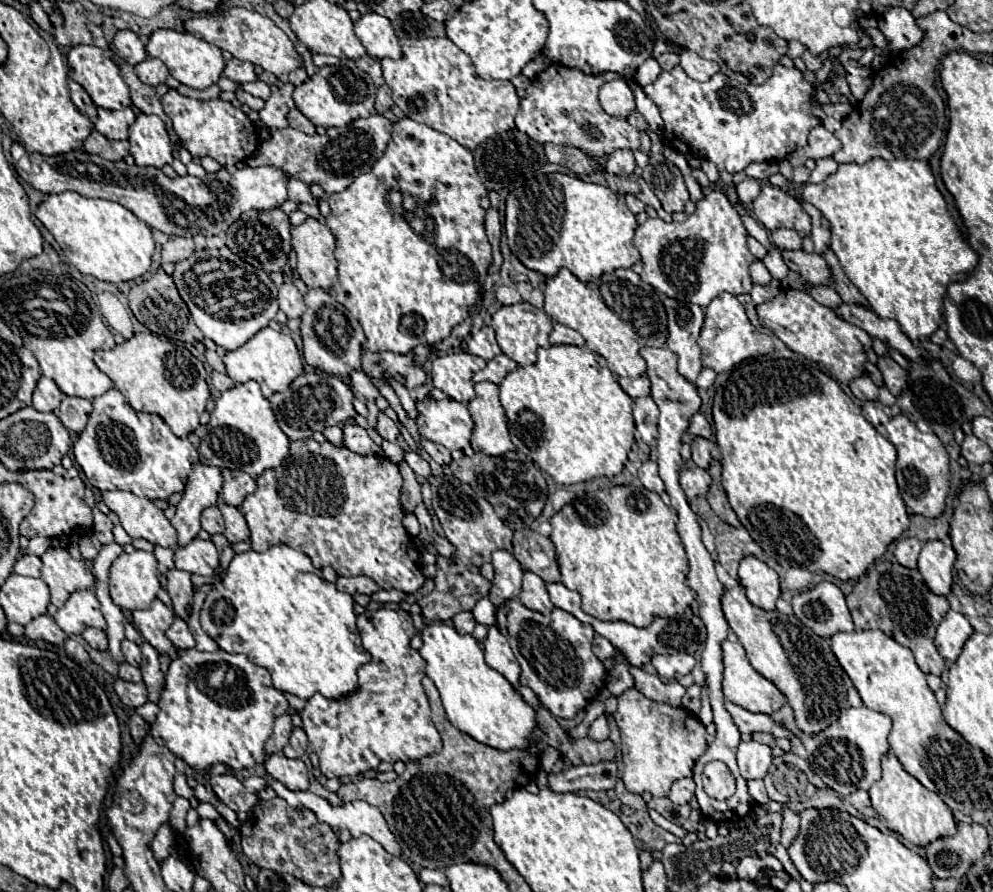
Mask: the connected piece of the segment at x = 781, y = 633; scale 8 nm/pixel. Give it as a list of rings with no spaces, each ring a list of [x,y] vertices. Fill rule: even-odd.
[[[742,585],[724,591],[722,609],[730,629],[738,635],[740,643],[744,645],[752,667],[762,677],[772,681],[786,697],[788,705],[794,711],[796,725],[800,731],[808,735],[818,735],[838,719],[842,707],[862,705],[856,687],[852,685],[850,677],[844,673],[836,655],[832,653],[830,641],[818,637],[798,617],[780,613],[780,617],[776,617],[776,631],[772,631],[774,627],[770,613],[754,607],[748,601]]]

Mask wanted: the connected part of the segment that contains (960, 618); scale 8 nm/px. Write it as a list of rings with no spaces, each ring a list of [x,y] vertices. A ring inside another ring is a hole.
[[[950,611],[946,615],[946,619],[938,625],[934,645],[938,647],[940,655],[946,661],[956,661],[958,655],[960,655],[960,651],[962,651],[962,645],[966,643],[966,639],[972,633],[974,633],[974,629],[972,629],[968,617],[964,613]]]

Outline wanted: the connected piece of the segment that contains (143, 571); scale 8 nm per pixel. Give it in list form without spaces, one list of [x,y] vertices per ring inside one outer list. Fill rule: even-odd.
[[[134,551],[118,555],[110,565],[110,597],[126,611],[148,609],[160,591],[154,553]]]

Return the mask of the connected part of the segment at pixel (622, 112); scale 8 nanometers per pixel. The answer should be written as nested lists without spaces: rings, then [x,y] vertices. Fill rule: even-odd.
[[[622,79],[608,81],[600,87],[600,105],[604,107],[608,115],[618,117],[618,119],[626,119],[630,111],[636,107],[632,89]]]

